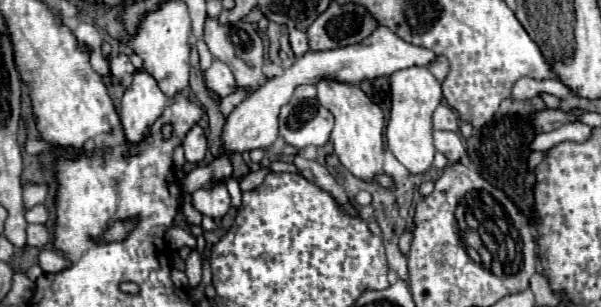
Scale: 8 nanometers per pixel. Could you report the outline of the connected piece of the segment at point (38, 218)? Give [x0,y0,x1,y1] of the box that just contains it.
[26,206,48,224]

